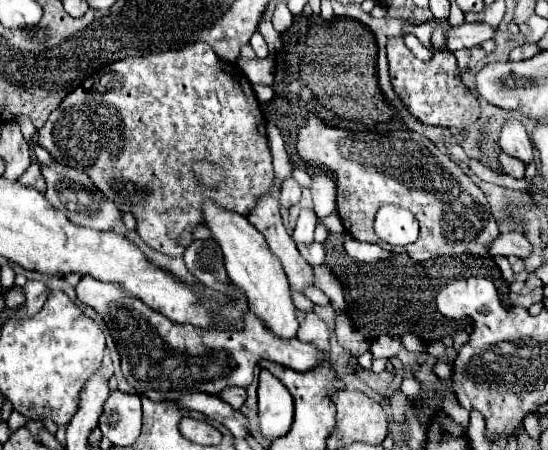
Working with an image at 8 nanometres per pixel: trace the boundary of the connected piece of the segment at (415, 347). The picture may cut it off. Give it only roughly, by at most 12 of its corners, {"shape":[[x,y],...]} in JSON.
{"shape":[[414,334],[400,337],[408,351],[424,351],[424,343]]}

